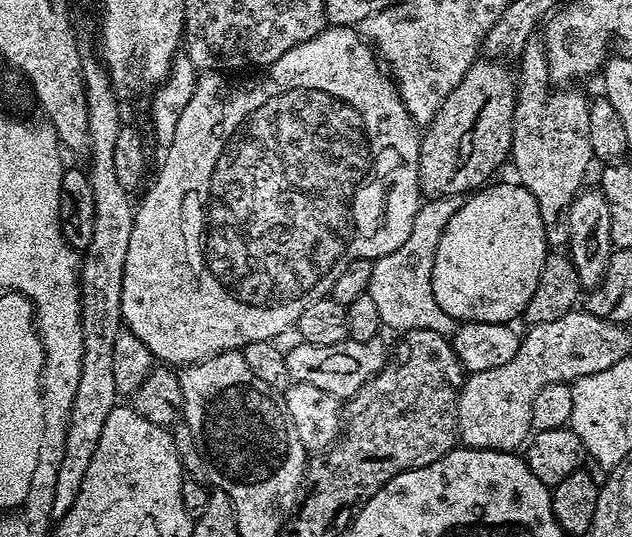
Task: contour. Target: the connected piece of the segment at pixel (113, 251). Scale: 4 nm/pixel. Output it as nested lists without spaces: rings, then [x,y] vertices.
[[[105,160],[105,166],[99,166],[95,170],[95,180],[89,181],[93,195],[93,229],[91,242],[84,248],[79,260],[83,330],[79,346],[83,350],[83,358],[79,386],[76,387],[75,400],[69,415],[67,438],[64,439],[64,454],[55,478],[52,499],[54,521],[61,520],[74,505],[107,415],[117,406],[119,400],[115,390],[115,376],[112,373],[112,351],[115,348],[115,338],[123,330],[123,266],[127,262],[127,242],[131,242],[135,204],[134,201],[129,201],[130,189],[119,186],[119,177],[115,174],[115,160]]]

